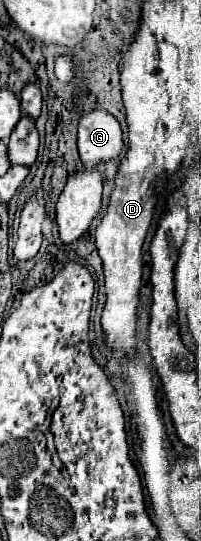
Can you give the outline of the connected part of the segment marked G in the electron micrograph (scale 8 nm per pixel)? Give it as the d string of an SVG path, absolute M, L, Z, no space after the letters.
M91 111L79 121L81 163L95 167L117 159L125 149L123 131L117 119L105 111Z

